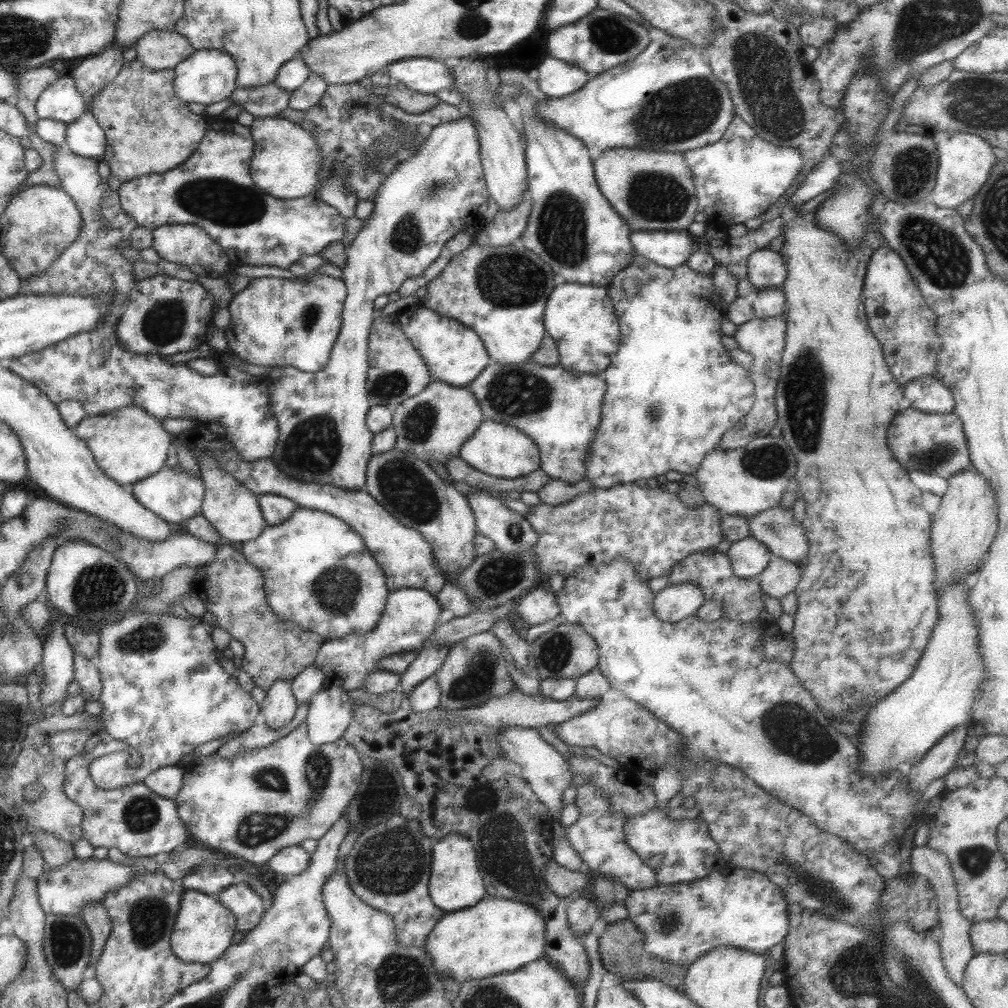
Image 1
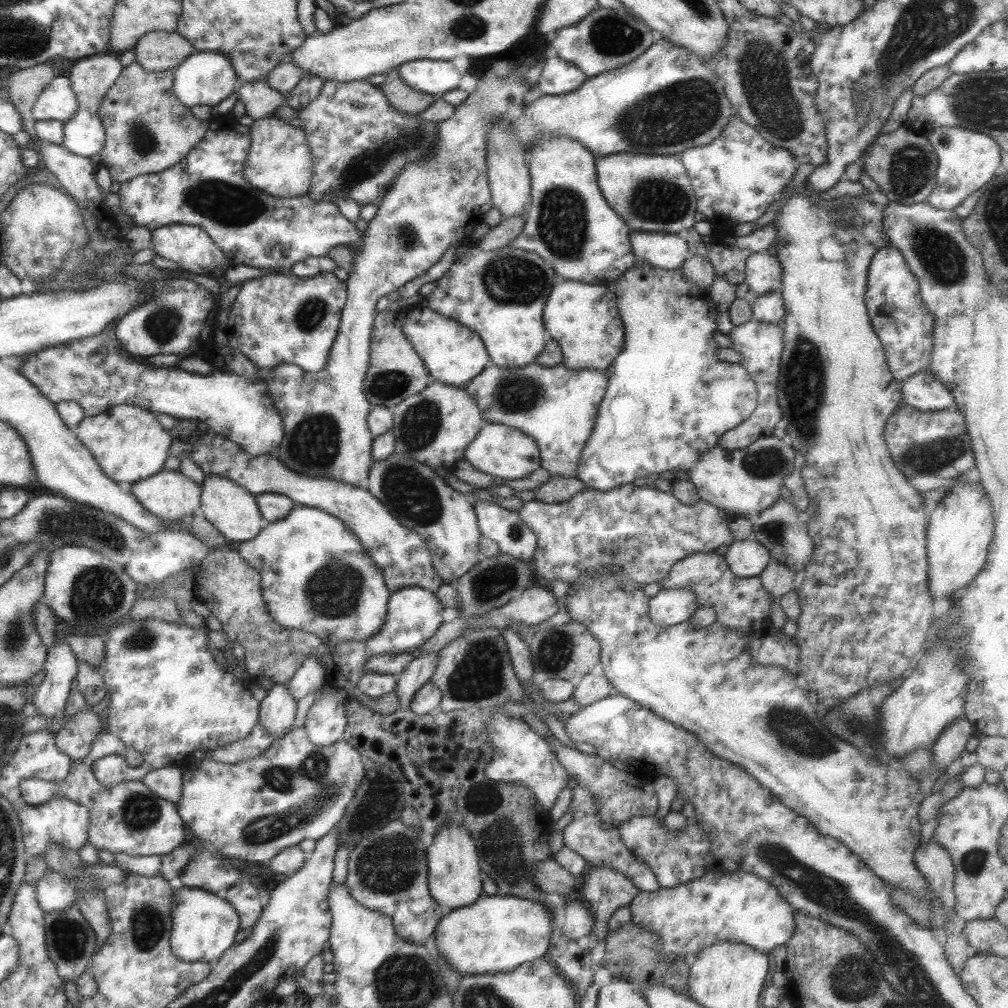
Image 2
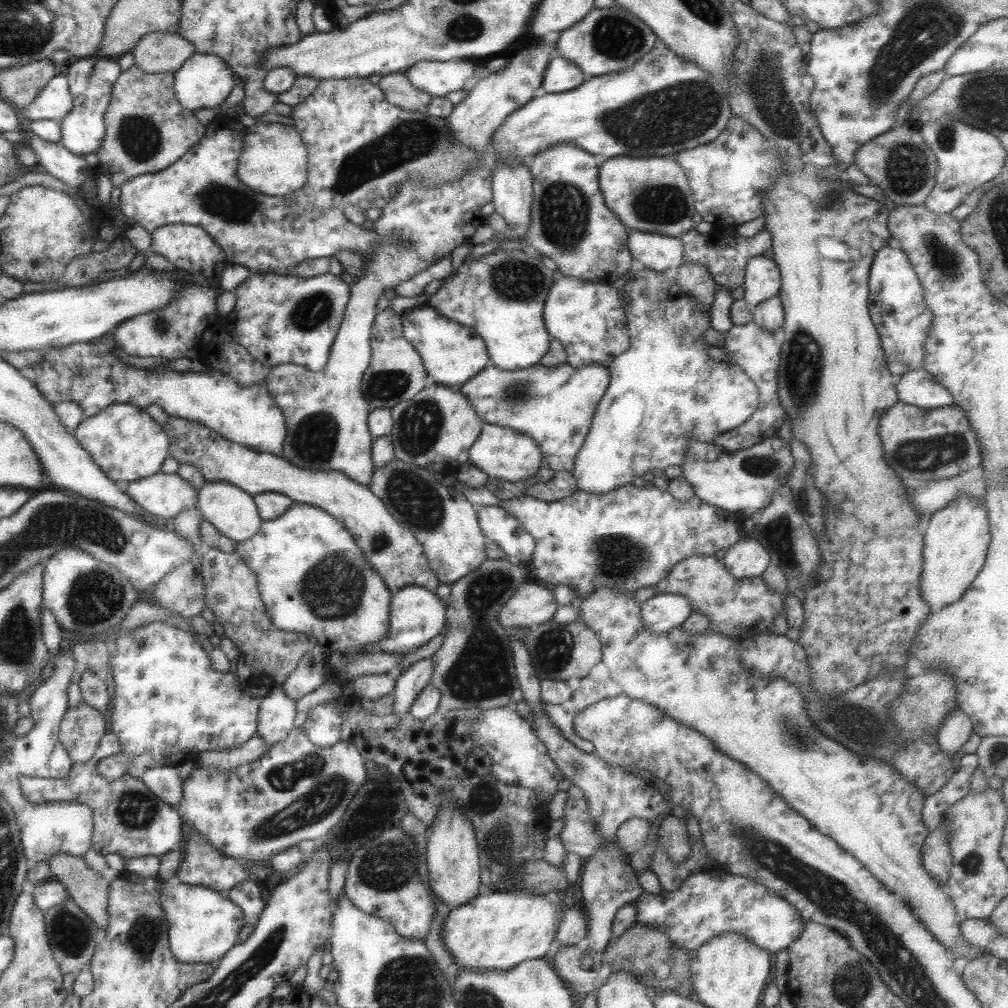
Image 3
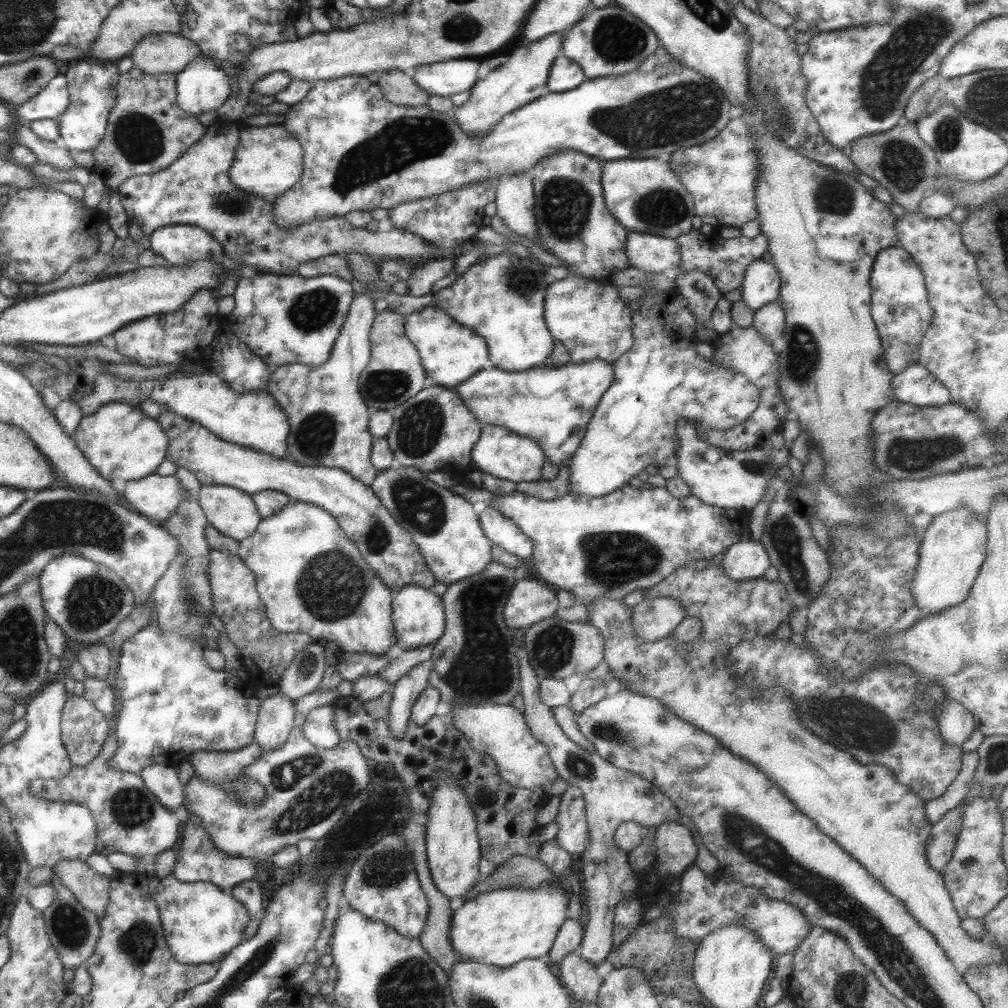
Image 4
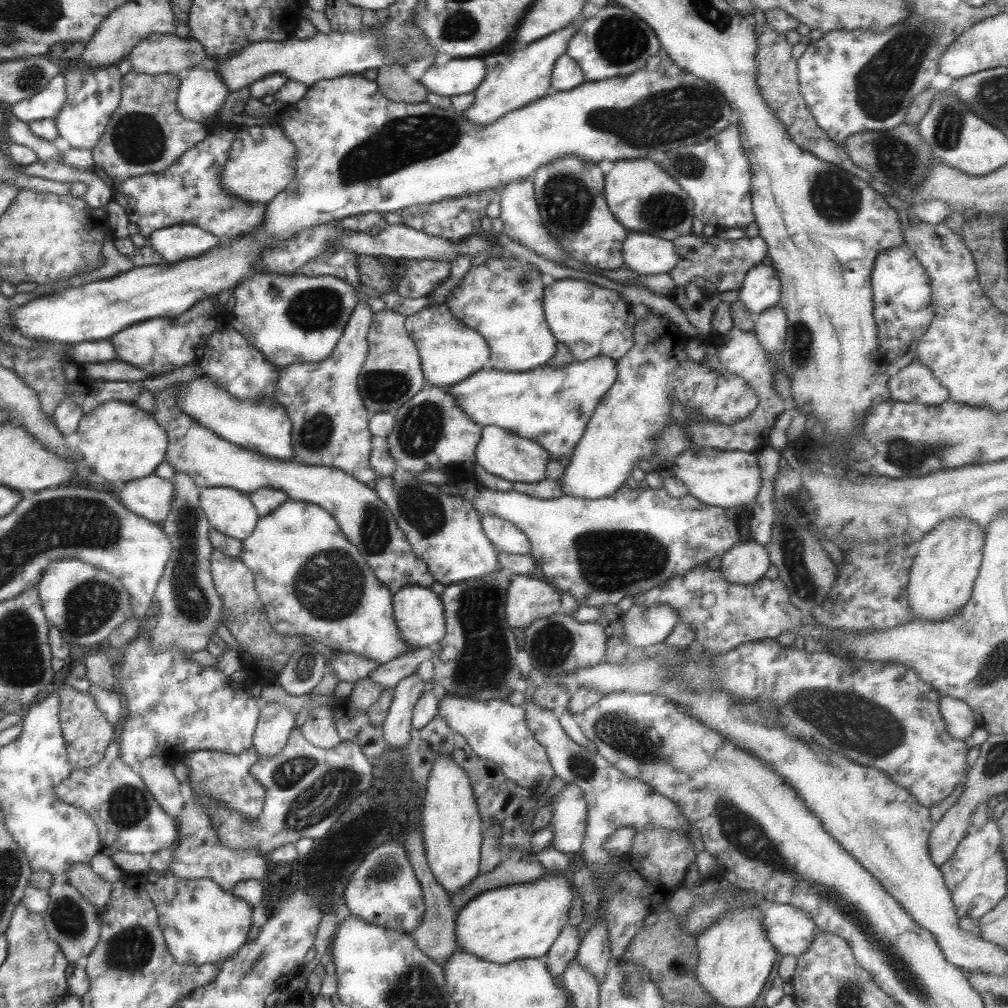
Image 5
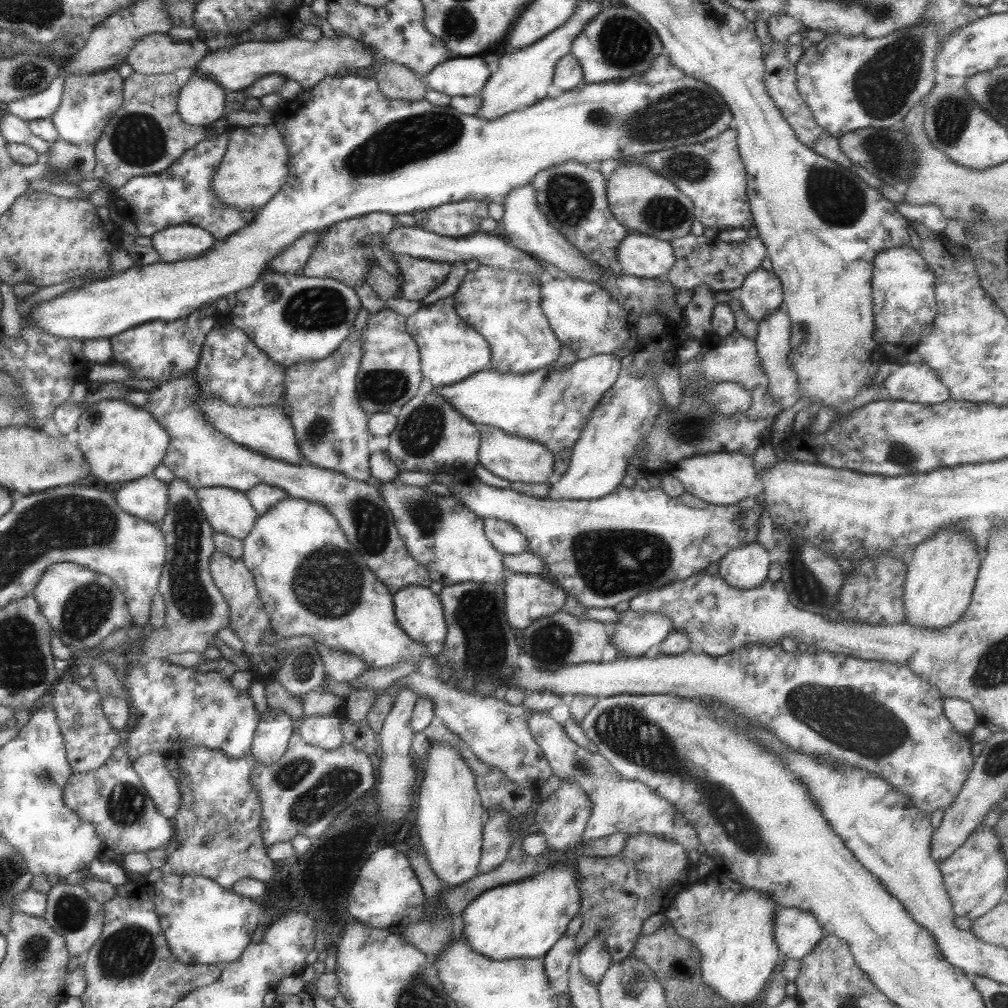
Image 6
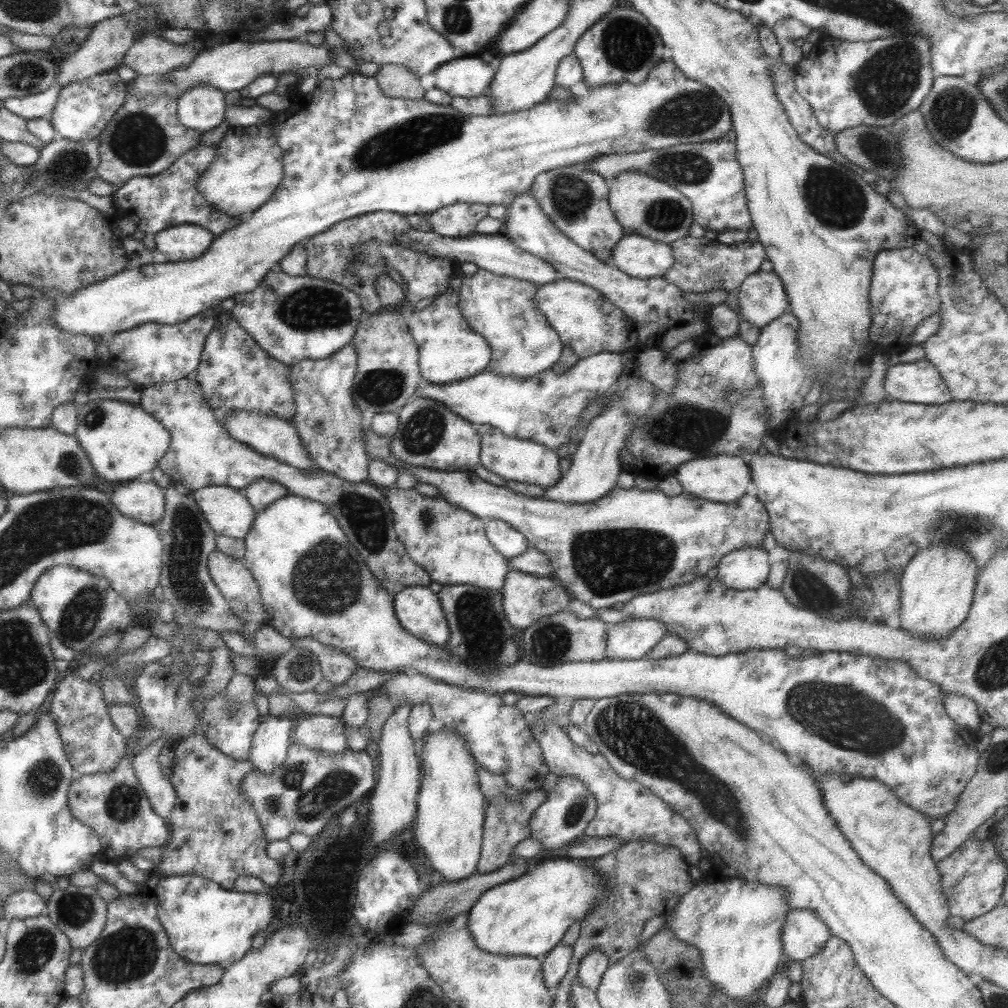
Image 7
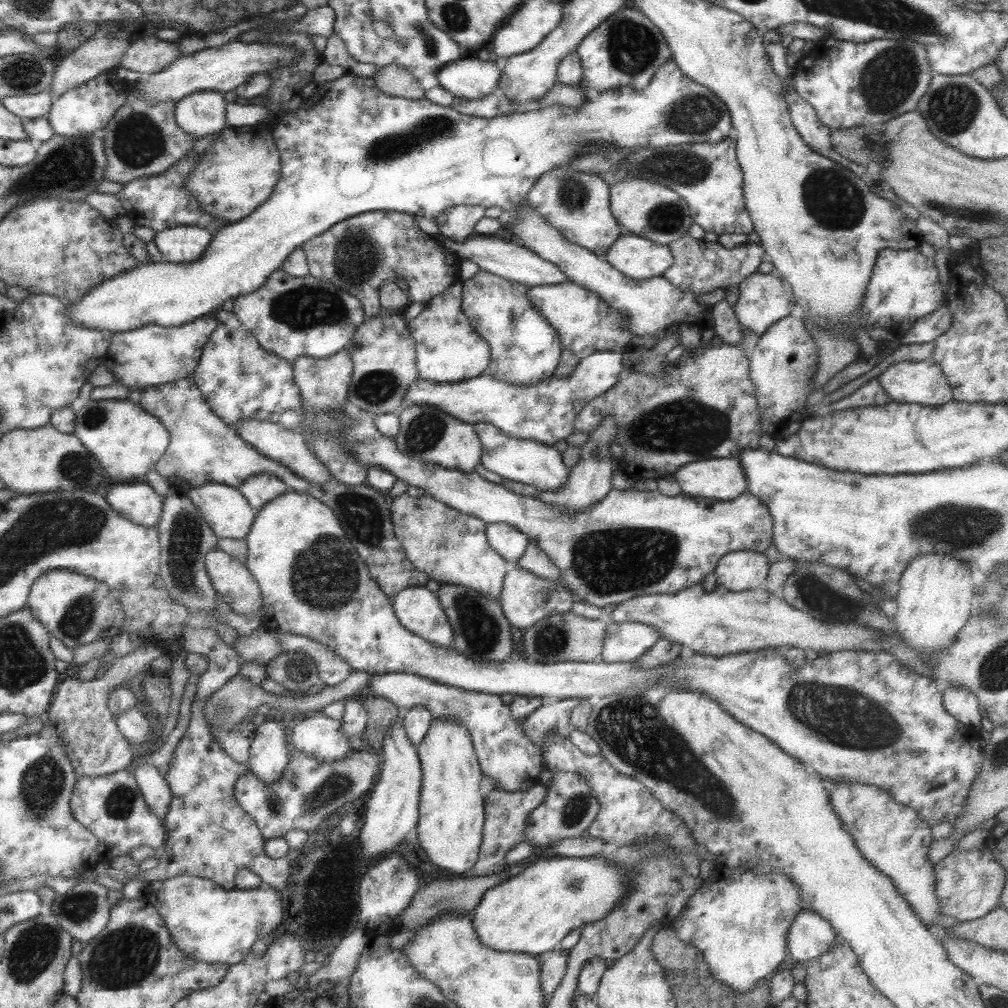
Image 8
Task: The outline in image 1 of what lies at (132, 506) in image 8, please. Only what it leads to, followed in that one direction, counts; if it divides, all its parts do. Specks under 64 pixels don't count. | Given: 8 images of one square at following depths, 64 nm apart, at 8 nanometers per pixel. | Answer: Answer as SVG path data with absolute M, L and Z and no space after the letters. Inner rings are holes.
M180 464L175 468L164 466L156 474L144 478L130 487L131 492L150 512L168 522L182 522L201 512L205 486L200 476L188 475Z

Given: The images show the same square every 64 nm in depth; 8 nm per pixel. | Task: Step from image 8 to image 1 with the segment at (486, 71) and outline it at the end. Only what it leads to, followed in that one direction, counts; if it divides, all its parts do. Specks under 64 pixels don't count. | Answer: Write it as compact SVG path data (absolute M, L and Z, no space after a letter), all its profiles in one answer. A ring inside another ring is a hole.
M406 58L387 66L391 82L407 86L410 90L436 95L454 84L451 68L446 63L427 58Z

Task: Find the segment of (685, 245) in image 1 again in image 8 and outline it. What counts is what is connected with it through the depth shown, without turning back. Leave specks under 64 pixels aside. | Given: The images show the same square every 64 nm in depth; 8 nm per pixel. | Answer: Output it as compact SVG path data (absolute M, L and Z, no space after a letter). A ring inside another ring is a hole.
M623 233L602 258L628 278L638 280L662 277L674 262L669 245L627 233Z

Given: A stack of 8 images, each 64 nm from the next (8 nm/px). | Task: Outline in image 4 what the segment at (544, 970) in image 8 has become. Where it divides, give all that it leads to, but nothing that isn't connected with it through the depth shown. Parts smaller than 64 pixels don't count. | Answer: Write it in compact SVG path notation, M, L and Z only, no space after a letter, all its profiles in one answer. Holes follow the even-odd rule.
M567 918L557 931L554 944L551 946L547 960L554 969L566 955L576 952L583 939L584 927L580 921Z

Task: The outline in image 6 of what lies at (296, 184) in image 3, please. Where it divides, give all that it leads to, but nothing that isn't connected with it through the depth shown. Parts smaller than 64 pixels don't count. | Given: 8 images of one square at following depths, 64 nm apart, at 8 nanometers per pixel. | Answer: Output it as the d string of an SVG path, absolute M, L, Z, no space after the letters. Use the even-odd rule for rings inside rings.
M274 124L272 125L253 125L251 127L236 127L234 132L229 132L229 143L226 147L226 152L218 164L218 168L215 170L213 177L211 178L211 188L214 191L214 195L216 195L216 199L220 201L220 203L224 203L226 207L230 207L230 209L236 209L236 211L248 211L248 210L260 210L262 209L272 198L274 198L274 194L278 193L280 187L283 183L286 182L286 177L289 174L289 150L286 148L281 130L278 130Z

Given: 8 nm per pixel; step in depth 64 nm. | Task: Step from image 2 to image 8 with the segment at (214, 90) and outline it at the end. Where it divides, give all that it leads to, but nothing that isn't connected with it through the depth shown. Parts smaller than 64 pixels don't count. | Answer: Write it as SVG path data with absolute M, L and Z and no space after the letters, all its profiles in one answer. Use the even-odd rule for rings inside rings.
M199 90L181 98L175 104L177 125L195 140L221 132L225 127L224 94L212 90Z

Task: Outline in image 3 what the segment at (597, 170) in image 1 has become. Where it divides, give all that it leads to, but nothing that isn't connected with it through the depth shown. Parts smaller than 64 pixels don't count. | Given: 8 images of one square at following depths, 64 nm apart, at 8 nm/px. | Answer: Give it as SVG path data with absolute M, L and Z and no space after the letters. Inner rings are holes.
M673 157L652 158L610 158L599 165L599 187L606 207L616 214L620 223L629 230L640 230L666 237L681 238L686 232L693 231L695 215L692 190L684 171Z

